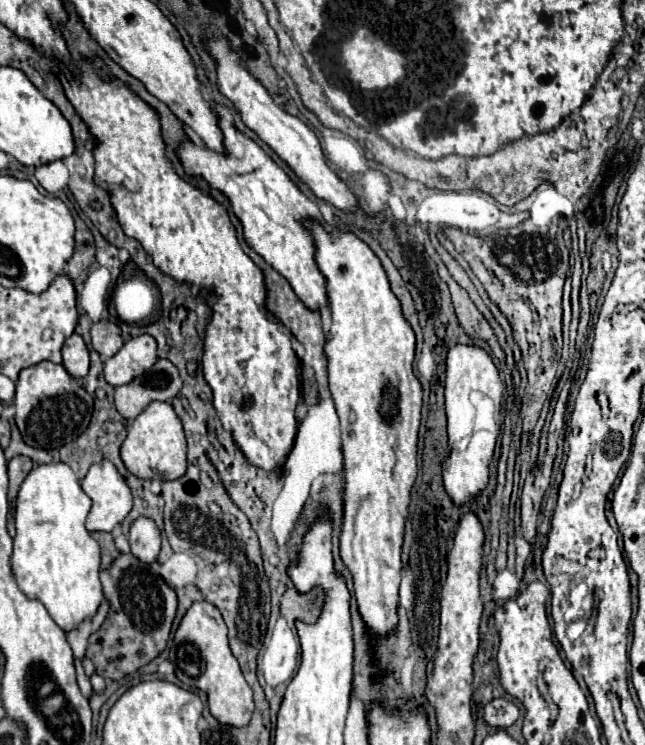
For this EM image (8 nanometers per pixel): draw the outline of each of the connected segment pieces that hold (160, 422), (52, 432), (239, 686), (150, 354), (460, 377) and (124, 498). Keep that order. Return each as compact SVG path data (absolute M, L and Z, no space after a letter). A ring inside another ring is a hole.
M152 402L138 418L128 422L128 436L120 448L128 472L148 480L176 480L186 472L186 438L182 422L168 402Z
M40 362L24 368L16 382L16 426L22 434L22 440L30 446L58 448L76 440L90 424L92 404L94 398L82 386L78 386L66 368L52 362Z
M208 602L192 604L192 608L180 622L180 628L172 640L170 662L174 664L176 678L182 684L186 684L190 688L200 688L202 692L206 692L210 714L220 724L228 724L228 726L236 726L236 728L248 726L252 712L254 712L252 690L246 684L246 680L240 672L240 666L228 648L226 624L216 606L212 606Z
M150 334L136 336L132 340L128 340L116 356L106 360L104 378L112 386L128 384L136 376L146 372L156 360L158 360L156 340Z
M454 346L446 358L446 416L450 454L442 464L444 488L454 506L472 502L488 486L488 464L502 428L502 382L490 356L476 346Z
M110 460L92 464L80 484L92 500L92 510L86 518L88 532L112 532L132 510L132 492Z

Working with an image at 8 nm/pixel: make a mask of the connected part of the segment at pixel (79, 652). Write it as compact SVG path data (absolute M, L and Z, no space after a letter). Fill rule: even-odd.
M104 600L102 606L98 608L98 614L96 614L90 622L82 622L76 630L68 632L68 642L70 642L70 648L72 648L72 652L74 652L76 658L84 660L86 640L88 640L88 636L90 636L92 632L96 632L96 630L100 628L100 624L102 624L102 620L108 616L108 612L110 612L110 604L108 604L108 600Z

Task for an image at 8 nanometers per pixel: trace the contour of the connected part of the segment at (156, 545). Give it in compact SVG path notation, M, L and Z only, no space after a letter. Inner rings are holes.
M138 518L130 526L128 540L130 540L132 554L140 562L144 562L144 564L156 562L156 558L160 554L160 532L150 518Z

